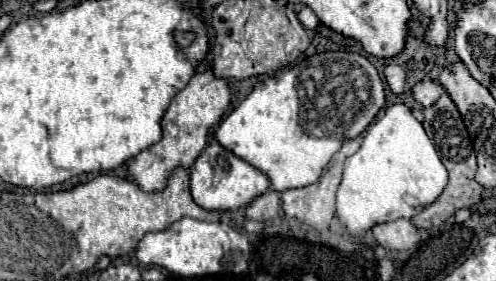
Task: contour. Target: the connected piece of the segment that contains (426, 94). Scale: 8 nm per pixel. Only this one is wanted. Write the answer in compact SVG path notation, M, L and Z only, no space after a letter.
M418 81L412 87L412 97L418 103L422 103L422 107L434 105L440 99L442 93L444 93L444 89L442 89L442 85L438 81Z

